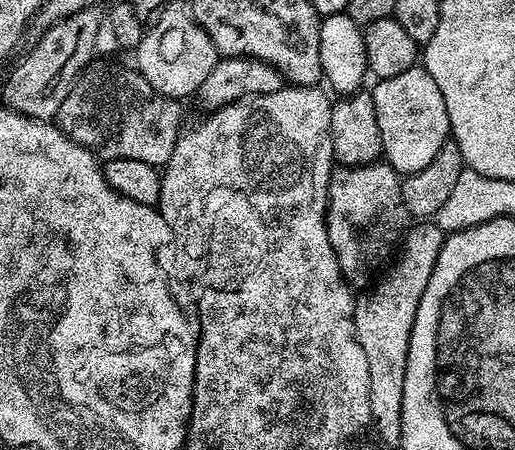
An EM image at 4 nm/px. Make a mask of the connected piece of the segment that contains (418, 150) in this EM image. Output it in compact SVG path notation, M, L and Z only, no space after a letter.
M415 67L400 75L381 78L377 84L372 92L385 164L392 166L399 175L428 167L451 136L444 90L436 87L436 79L432 79L425 67Z

